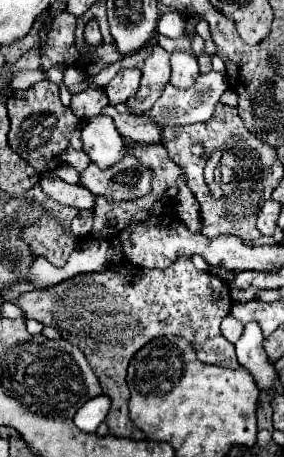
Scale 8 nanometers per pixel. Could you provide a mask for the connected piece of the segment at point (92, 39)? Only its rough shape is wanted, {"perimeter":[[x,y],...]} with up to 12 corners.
{"perimeter":[[86,23],[84,39],[90,45],[98,45],[102,35],[98,23]]}

